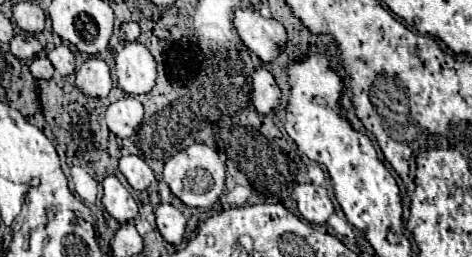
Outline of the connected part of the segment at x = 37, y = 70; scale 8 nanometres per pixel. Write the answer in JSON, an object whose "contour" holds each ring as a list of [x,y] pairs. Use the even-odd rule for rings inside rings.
{"contour":[[[36,57],[30,63],[30,73],[36,79],[52,79],[54,77],[54,67],[52,67],[52,63],[46,57]]]}

